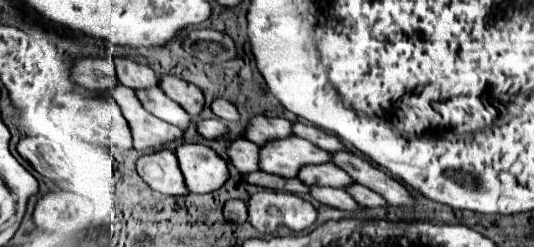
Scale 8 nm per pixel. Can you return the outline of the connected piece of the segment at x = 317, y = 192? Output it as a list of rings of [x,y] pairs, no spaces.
[[[311,187],[311,195],[323,203],[323,205],[331,205],[331,207],[339,207],[339,209],[347,209],[347,211],[357,211],[359,205],[357,201],[345,191],[345,189],[333,189],[333,187]]]

